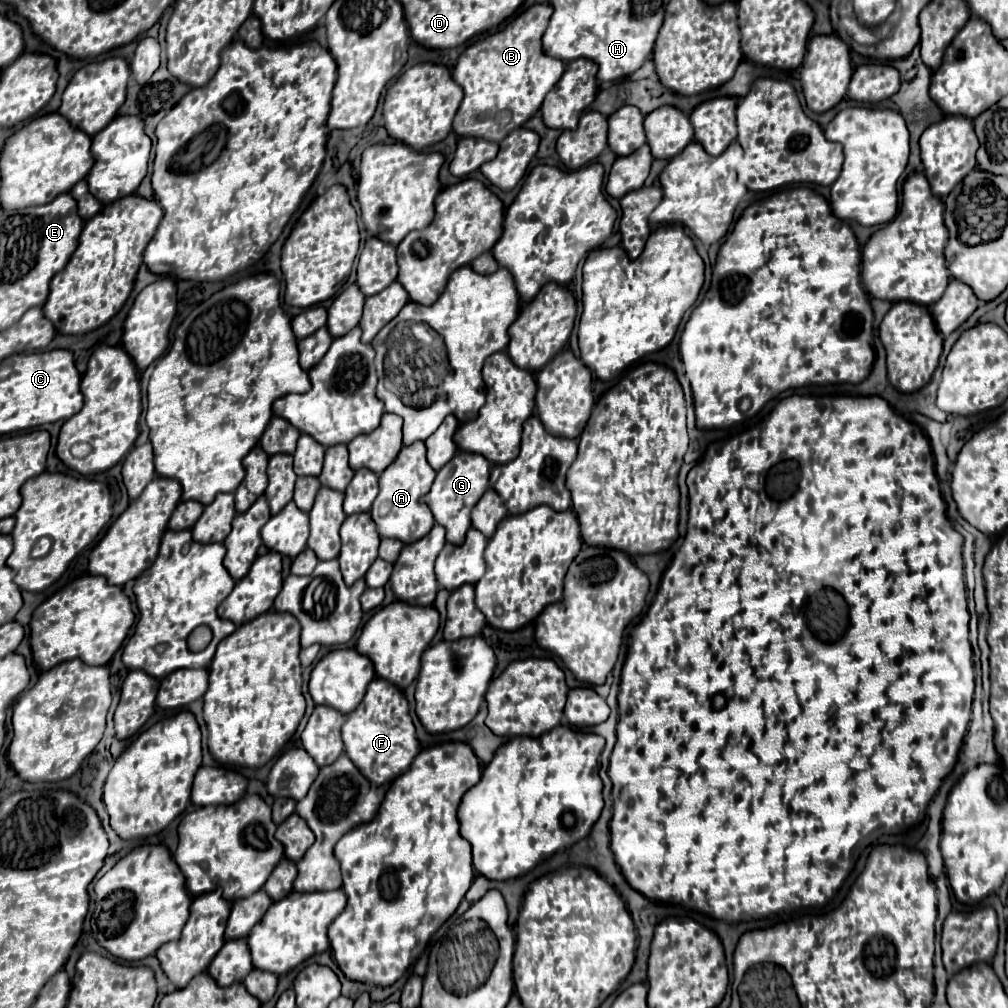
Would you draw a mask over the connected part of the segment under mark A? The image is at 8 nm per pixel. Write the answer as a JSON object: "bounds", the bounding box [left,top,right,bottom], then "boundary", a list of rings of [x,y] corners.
{"bounds":[372,441,436,543],"boundary":[[[424,441],[402,447],[392,465],[388,465],[380,475],[380,493],[372,505],[372,519],[378,525],[380,537],[394,537],[402,543],[414,543],[422,539],[434,527],[434,515],[424,501],[424,495],[434,483],[436,471],[426,461]]]}

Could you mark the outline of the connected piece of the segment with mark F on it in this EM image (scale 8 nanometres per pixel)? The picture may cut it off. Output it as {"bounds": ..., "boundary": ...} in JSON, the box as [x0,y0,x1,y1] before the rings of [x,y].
{"bounds":[342,677,418,785],"boundary":[[[380,677],[368,685],[362,703],[348,715],[346,723],[342,725],[342,739],[346,755],[360,769],[360,773],[376,785],[384,785],[402,775],[402,771],[406,771],[406,767],[410,767],[412,759],[418,755],[418,739],[408,713],[408,701],[396,685]]]}

